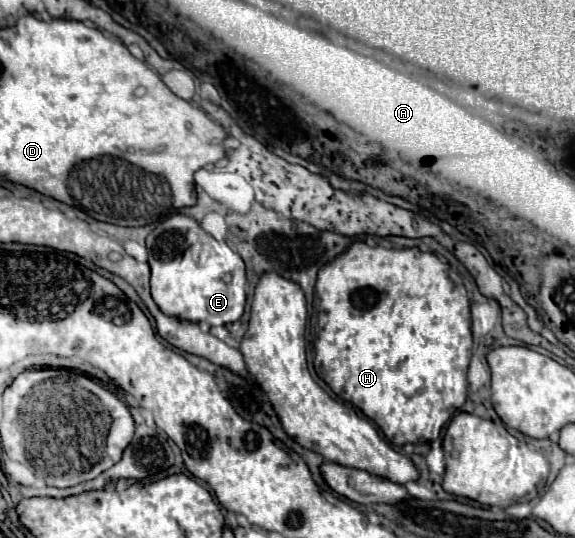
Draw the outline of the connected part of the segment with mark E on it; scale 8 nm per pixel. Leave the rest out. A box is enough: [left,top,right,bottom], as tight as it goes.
[147,215,247,325]

